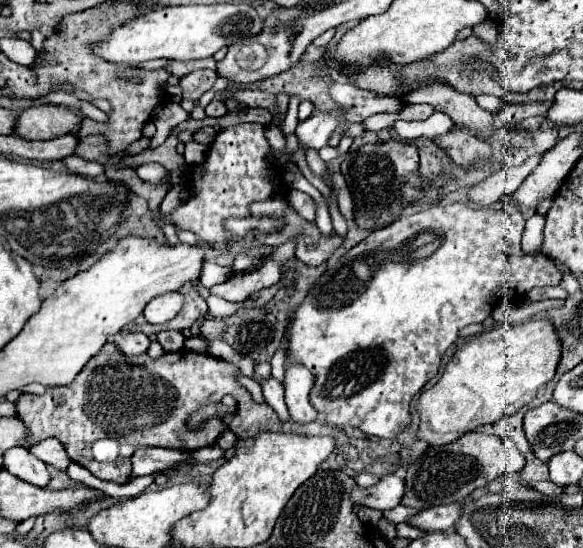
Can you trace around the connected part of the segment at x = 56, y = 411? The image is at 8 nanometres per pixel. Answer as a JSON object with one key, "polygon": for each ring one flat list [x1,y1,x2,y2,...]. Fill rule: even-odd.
{"polygon":[[106,343,70,385,48,387,44,395,24,393,16,401,16,411,18,419,22,419,30,429,30,443,56,437,64,445,68,457,86,467,98,479,126,483,130,457,142,445,194,451,214,445,226,429,230,429,238,439,254,437,266,429,282,431,278,413,268,403,256,403,250,391,240,385,240,375,242,373,234,363,208,353,182,349,176,353,164,353,158,359,150,359,148,353,126,357,114,347,114,343],[224,395,236,395,236,401,240,403,240,413,230,425,220,417,212,417,196,429,186,425,196,411,220,403],[104,437,112,437,120,445,120,455,112,463,100,463,92,457,92,443]]}

